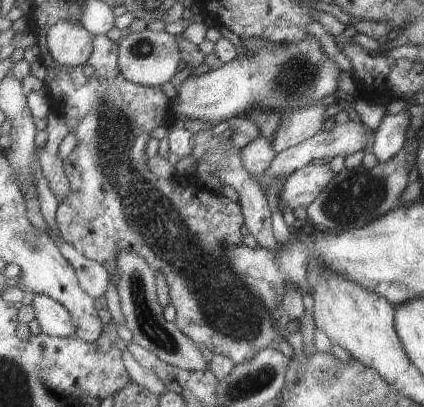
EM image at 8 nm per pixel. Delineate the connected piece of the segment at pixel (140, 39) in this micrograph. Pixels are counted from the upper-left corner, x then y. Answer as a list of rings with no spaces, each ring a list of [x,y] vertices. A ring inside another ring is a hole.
[[[145,29],[142,32],[128,34],[119,40],[119,69],[131,83],[145,87],[166,88],[179,72],[182,61],[180,38],[167,32],[153,32]]]

